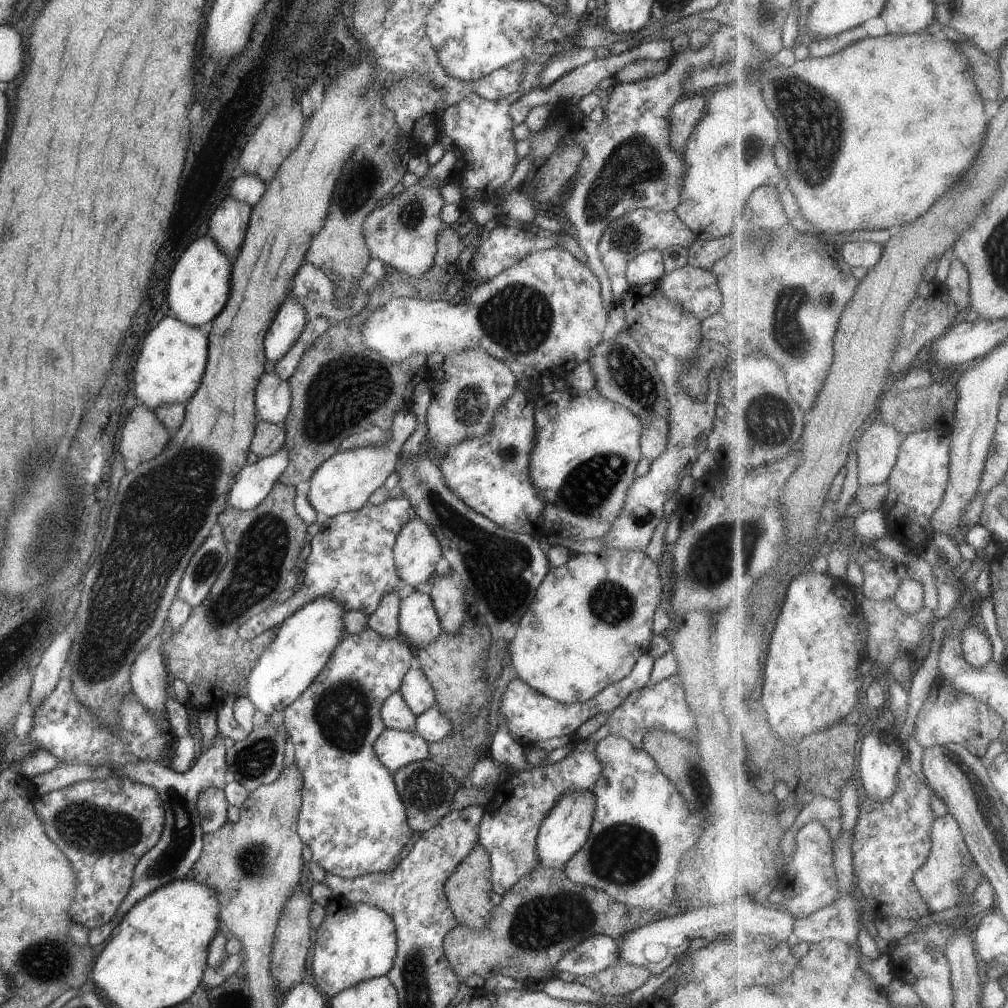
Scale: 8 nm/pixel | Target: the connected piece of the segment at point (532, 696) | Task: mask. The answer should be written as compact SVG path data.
M645 653L638 658L632 672L620 682L606 686L604 690L598 692L594 698L587 702L578 702L576 704L563 704L542 696L540 692L535 692L528 684L519 679L512 679L506 690L500 697L500 715L503 716L507 724L508 732L511 738L520 746L528 747L538 741L550 740L555 737L572 737L576 733L576 728L586 723L597 714L610 716L612 712L632 694L634 691L642 690L648 684L653 670L654 658Z

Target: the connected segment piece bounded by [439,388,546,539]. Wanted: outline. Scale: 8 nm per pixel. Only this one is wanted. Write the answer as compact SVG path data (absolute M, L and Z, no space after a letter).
M516 388L514 394L496 408L492 428L486 434L462 440L460 444L450 446L448 452L441 456L439 470L442 472L448 488L477 514L492 520L494 524L498 524L506 531L526 534L538 539L538 536L542 536L542 532L544 532L544 524L542 524L544 514L542 512L546 508L546 498L540 496L538 488L534 488L534 484L530 480L530 458L538 430L537 422L534 419L535 403L525 393L526 391L522 391L522 388Z

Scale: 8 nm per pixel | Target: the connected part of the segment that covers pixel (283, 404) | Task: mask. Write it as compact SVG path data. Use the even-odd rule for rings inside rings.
M270 372L260 376L254 392L256 418L277 425L285 422L291 410L291 393L287 381Z

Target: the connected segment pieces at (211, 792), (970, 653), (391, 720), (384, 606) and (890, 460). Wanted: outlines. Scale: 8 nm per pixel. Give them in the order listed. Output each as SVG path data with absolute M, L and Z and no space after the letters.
M206 788L199 796L197 810L203 833L212 833L222 828L227 818L228 802L222 788Z
M973 623L964 632L964 649L967 660L974 668L986 668L994 658L992 638Z
M394 692L384 700L380 708L380 718L385 728L416 733L417 717L410 711L400 692Z
M392 590L388 592L378 608L368 616L368 627L372 628L376 634L380 634L382 638L396 638L400 633L399 630L399 608L401 600L398 592Z
M885 422L870 423L858 442L860 486L886 484L893 476L907 436Z

